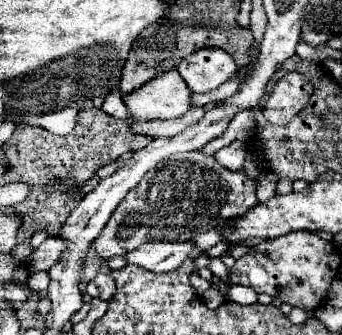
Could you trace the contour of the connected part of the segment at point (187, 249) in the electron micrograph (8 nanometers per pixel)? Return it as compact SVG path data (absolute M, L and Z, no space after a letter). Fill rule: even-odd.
M150 242L128 252L124 258L128 264L136 264L150 272L172 272L174 268L178 268L178 264L182 264L182 260L190 256L198 258L200 254L202 252L190 242Z

